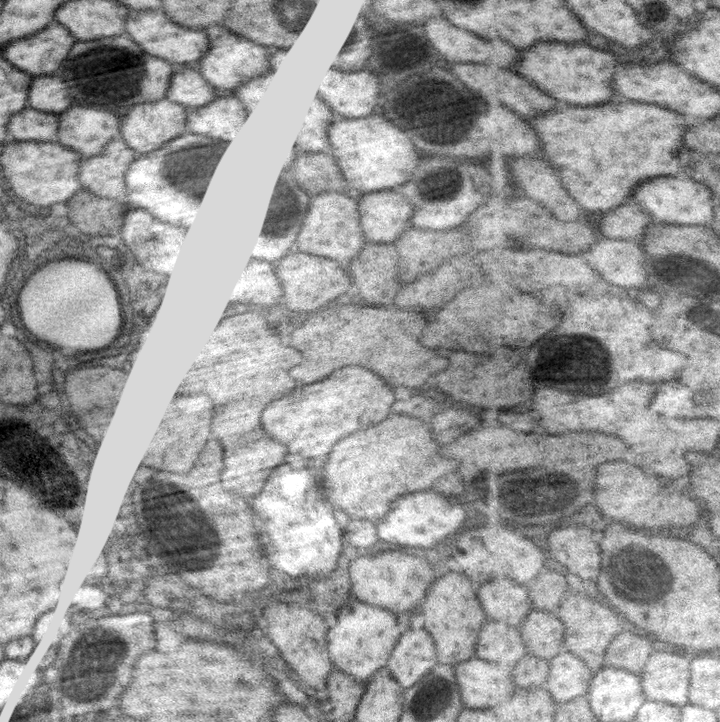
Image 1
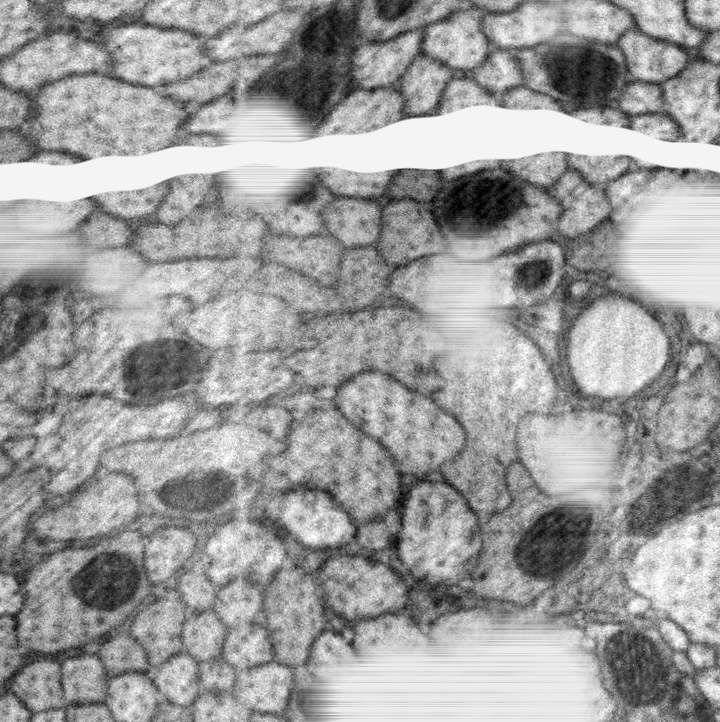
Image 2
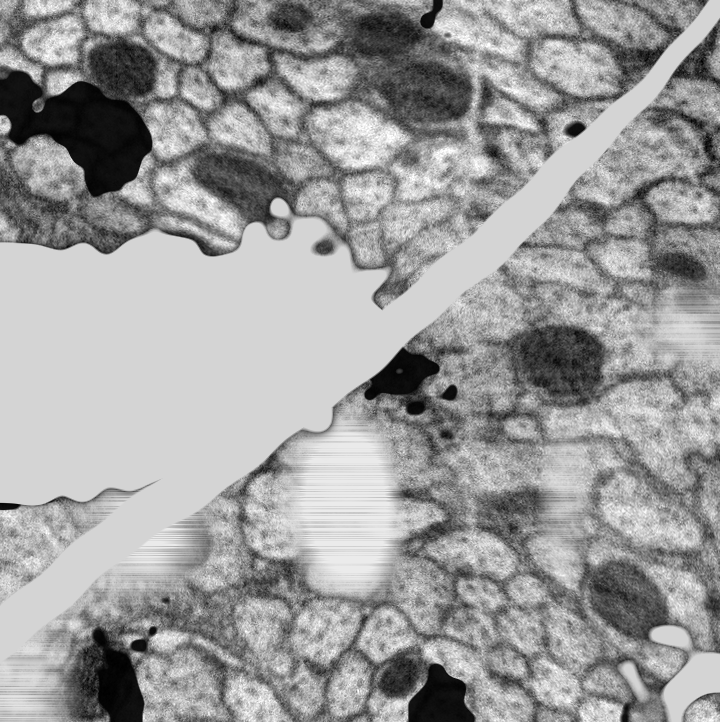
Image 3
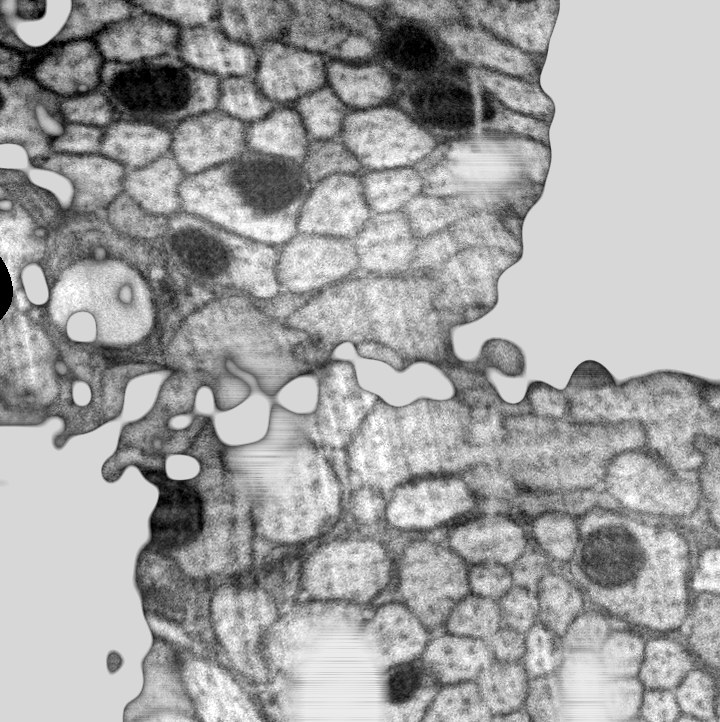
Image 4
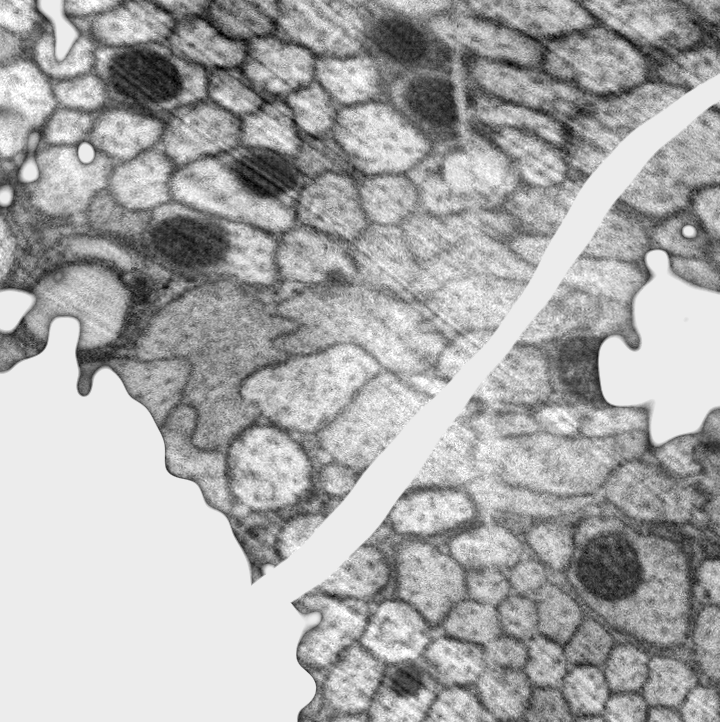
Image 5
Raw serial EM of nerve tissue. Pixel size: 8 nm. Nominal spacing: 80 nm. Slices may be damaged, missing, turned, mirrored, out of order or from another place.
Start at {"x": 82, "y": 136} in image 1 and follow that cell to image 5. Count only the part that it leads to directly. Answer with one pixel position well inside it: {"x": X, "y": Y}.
{"x": 124, "y": 135}

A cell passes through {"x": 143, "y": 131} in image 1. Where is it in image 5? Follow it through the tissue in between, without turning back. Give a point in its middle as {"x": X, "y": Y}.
{"x": 199, "y": 131}

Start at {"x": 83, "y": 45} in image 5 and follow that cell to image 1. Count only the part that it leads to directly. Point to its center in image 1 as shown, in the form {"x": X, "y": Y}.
{"x": 42, "y": 54}

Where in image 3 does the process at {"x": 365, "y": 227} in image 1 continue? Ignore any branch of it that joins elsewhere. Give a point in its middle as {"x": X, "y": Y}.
{"x": 364, "y": 197}

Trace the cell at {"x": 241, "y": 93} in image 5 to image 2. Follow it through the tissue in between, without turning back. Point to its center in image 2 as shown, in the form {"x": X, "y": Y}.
{"x": 502, "y": 72}

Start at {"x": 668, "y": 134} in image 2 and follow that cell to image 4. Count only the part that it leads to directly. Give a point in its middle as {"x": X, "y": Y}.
{"x": 71, "y": 139}

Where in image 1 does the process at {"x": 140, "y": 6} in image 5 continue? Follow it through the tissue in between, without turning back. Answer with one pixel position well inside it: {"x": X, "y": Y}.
{"x": 88, "y": 17}

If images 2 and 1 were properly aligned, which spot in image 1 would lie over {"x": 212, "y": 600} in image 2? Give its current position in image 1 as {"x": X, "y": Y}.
{"x": 530, "y": 597}

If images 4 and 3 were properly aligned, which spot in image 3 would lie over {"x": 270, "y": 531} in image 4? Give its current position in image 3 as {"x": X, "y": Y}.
{"x": 265, "y": 543}

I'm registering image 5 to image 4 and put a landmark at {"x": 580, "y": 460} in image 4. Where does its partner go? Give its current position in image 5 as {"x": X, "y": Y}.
{"x": 575, "y": 471}

